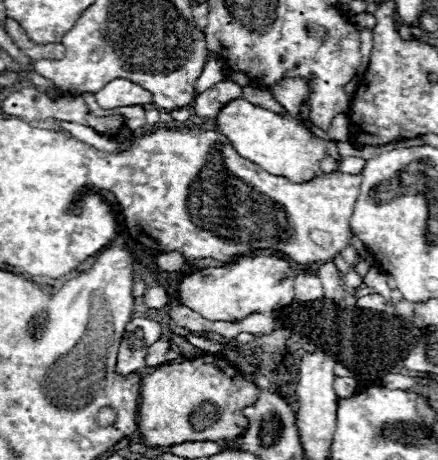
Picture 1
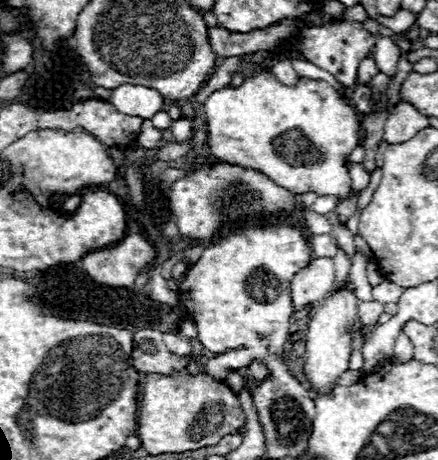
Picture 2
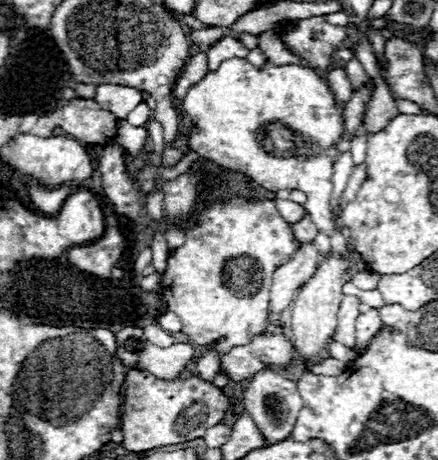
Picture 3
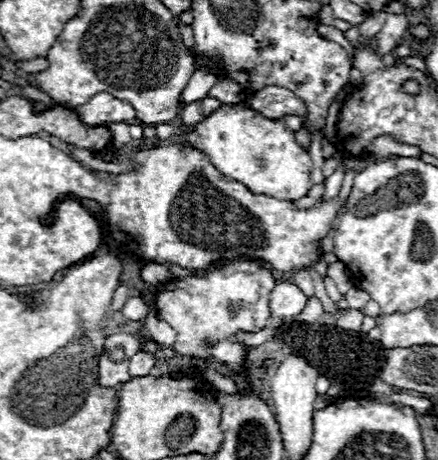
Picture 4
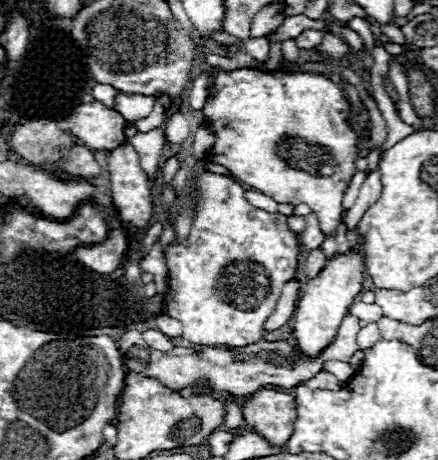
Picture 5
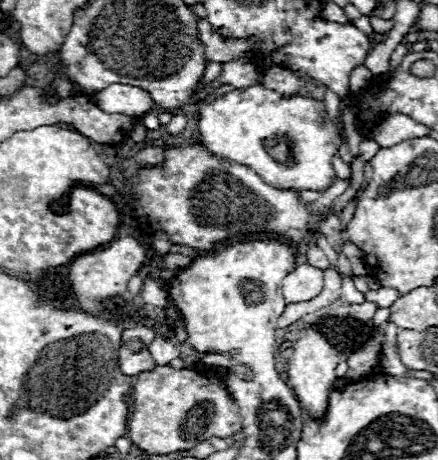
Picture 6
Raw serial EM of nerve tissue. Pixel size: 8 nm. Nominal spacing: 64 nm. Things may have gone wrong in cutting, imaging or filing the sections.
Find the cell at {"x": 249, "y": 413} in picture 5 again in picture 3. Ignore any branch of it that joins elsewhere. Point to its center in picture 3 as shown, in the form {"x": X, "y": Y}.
{"x": 274, "y": 402}

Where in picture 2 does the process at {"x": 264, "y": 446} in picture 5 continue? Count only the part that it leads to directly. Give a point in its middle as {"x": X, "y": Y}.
{"x": 253, "y": 448}

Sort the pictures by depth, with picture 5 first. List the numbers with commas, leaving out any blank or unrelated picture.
5, 3, 2, 6, 4, 1

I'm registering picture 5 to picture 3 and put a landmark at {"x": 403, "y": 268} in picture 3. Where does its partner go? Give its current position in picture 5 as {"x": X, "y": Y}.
{"x": 408, "y": 286}

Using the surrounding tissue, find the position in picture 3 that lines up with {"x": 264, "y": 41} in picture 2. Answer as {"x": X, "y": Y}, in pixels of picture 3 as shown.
{"x": 239, "y": 33}

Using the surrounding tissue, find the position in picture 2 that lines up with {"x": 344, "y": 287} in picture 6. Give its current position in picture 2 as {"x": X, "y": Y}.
{"x": 356, "y": 282}

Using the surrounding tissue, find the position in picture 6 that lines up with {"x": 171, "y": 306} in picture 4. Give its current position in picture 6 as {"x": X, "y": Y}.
{"x": 190, "y": 293}

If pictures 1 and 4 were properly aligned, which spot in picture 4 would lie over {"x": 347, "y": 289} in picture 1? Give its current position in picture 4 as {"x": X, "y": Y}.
{"x": 328, "y": 305}

